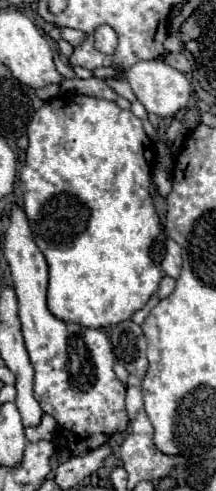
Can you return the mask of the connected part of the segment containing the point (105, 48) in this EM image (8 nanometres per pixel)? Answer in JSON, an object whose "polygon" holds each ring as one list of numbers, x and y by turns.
{"polygon":[[108,25,98,27,94,33,94,45,103,53,114,53,117,47,117,34]]}

